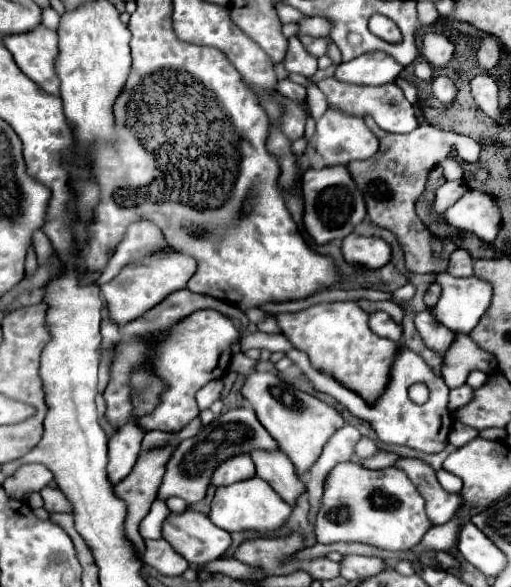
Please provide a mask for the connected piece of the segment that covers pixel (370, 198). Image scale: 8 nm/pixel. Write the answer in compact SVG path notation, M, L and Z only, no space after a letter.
M366 117L364 121L370 127L370 131L378 137L380 147L370 159L352 161L352 163L348 163L348 167L350 167L350 175L352 175L354 183L358 185L358 189L364 195L370 221L396 235L398 243L402 245L408 271L412 271L412 273L446 271L448 255L456 249L456 245L450 239L446 239L446 257L440 261L432 257L432 249L430 249L432 233L424 227L424 223L416 215L416 201L424 193L424 183L428 177L428 171L444 157L444 153L448 157L450 149L454 148L461 161L474 163L479 159L480 144L467 136L434 129L428 123L416 127L410 133L396 135L396 133L386 133L386 131L378 129L378 125L374 123L372 117Z

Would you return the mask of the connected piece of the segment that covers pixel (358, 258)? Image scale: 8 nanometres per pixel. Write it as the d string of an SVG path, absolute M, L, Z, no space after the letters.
M352 233L342 243L342 255L348 265L380 269L390 261L390 245L376 237L360 237Z

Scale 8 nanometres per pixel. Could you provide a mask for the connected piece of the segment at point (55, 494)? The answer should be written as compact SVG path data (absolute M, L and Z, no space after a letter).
M44 487L40 491L42 499L44 499L44 509L46 511L66 511L66 513L72 513L72 503L60 493L60 489L52 487Z

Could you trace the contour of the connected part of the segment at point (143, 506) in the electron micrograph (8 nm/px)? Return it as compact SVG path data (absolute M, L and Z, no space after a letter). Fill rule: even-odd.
M162 449L162 453L146 453L142 461L136 461L132 473L114 485L114 495L126 503L126 521L124 535L134 545L136 553L144 553L144 539L138 533L140 521L150 511L152 501L156 499L158 485L162 481L166 457L170 457L174 449Z

